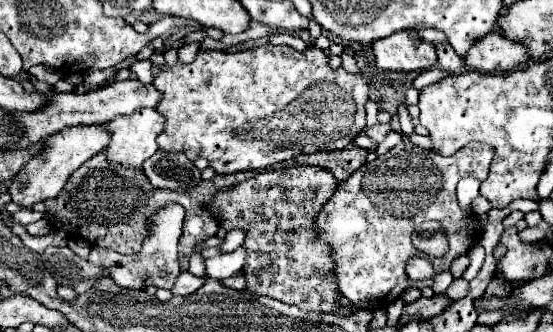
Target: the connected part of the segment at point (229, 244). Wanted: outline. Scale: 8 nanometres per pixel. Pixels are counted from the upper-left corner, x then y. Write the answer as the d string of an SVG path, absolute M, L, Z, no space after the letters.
M230 230L228 234L226 234L226 238L222 240L222 244L218 246L218 250L220 252L234 252L238 246L242 246L242 242L244 242L244 230Z

